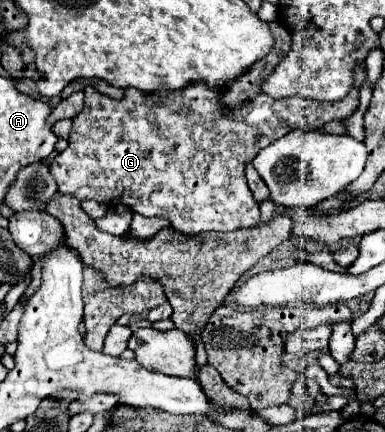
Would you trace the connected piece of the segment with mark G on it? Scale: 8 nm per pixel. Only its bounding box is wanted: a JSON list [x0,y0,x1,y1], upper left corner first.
[52,66,366,234]

